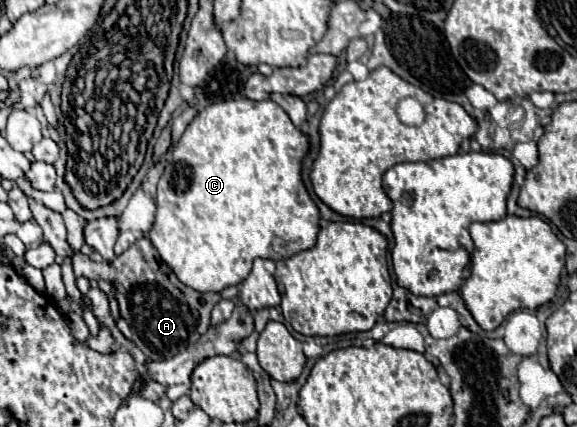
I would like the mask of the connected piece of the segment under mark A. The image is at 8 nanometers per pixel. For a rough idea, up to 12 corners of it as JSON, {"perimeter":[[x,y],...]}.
{"perimeter":[[29,199],[43,239],[77,277],[117,283],[135,345],[163,361],[209,329],[219,293],[183,285],[149,239],[109,263],[67,243]]}

